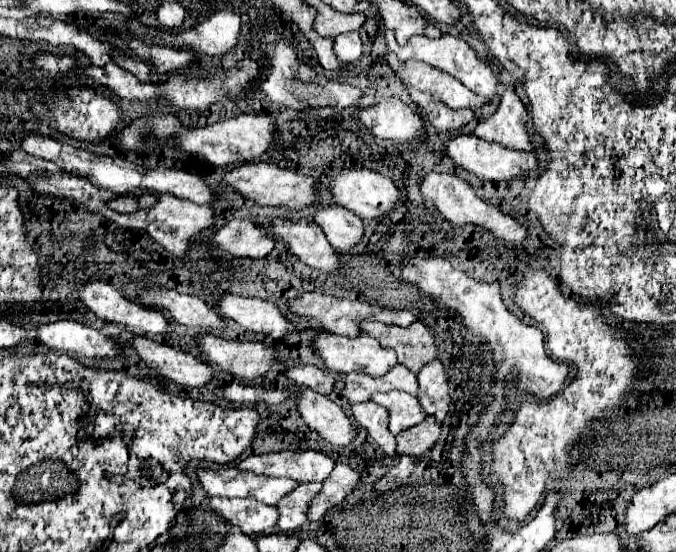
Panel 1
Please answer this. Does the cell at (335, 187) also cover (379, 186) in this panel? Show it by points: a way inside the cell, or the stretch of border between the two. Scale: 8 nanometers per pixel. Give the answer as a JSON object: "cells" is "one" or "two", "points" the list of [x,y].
{"cells":"one","points":[[358,176]]}

